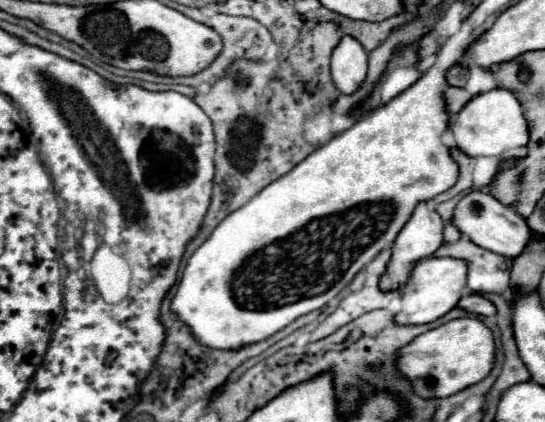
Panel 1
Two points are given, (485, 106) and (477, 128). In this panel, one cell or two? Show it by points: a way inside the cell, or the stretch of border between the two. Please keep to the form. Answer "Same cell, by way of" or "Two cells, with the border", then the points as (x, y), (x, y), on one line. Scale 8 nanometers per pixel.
Same cell, by way of (482, 117)

